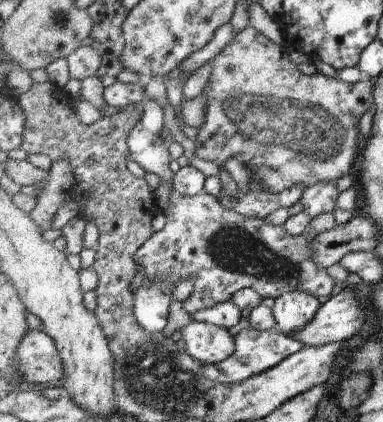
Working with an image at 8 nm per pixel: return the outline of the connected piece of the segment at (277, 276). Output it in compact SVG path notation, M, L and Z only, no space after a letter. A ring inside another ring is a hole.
M174 191L172 206L165 215L166 226L140 248L137 263L145 270L145 280L152 283L165 279L178 286L192 278L192 293L183 302L190 315L230 301L242 289L254 289L262 298L275 299L291 290L308 291L320 298L334 288L326 269L309 259L308 243L316 235L306 230L291 236L283 226L272 226L265 219L227 209L206 192L184 196Z

